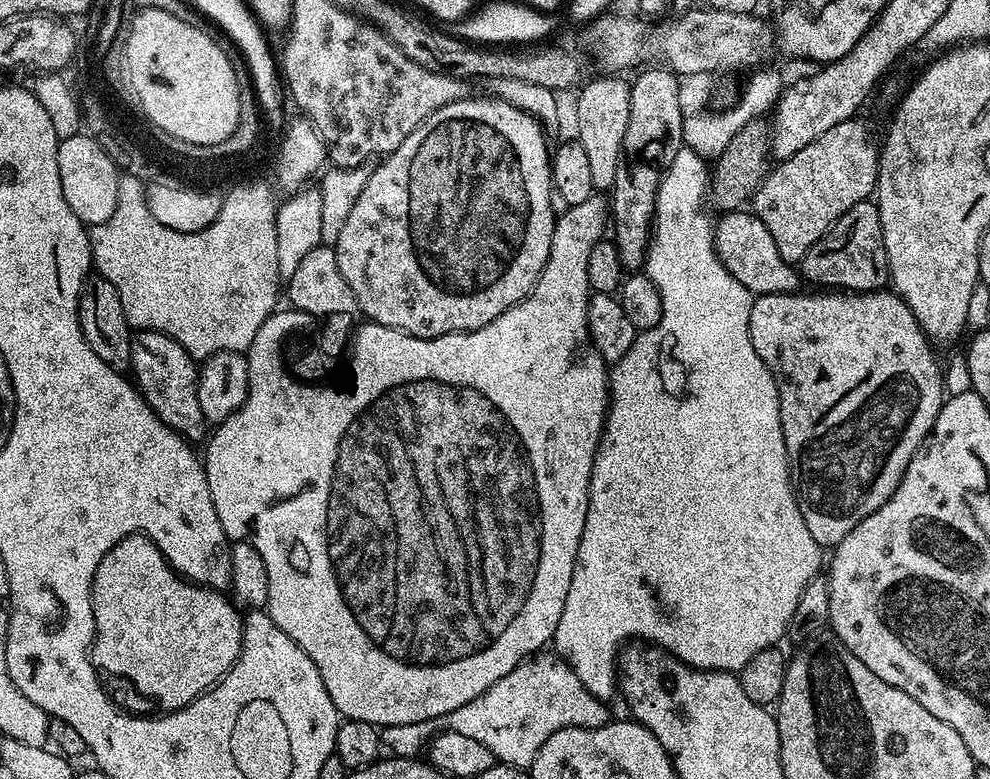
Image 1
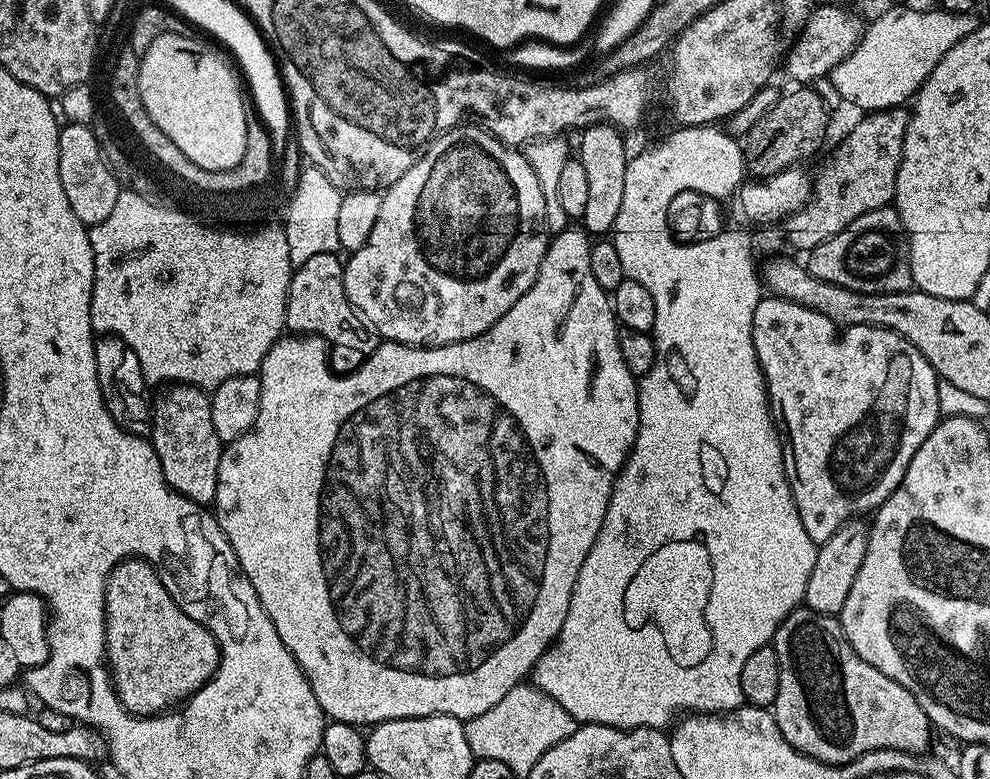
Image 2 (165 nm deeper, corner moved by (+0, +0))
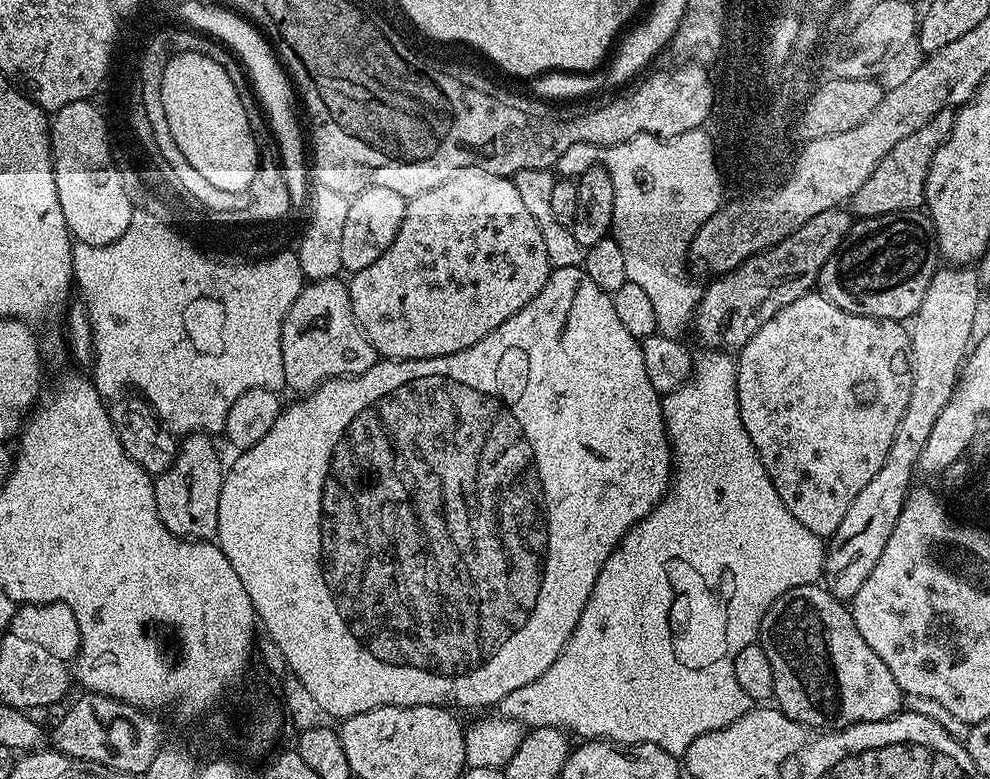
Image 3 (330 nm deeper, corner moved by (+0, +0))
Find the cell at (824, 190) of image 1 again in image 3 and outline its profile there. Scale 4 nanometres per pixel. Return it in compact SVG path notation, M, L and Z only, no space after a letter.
M943 108L938 110L938 114L934 114L934 118L930 118L930 122L926 122L926 126L914 130L910 138L902 138L902 142L898 142L898 146L894 146L894 150L890 150L890 154L886 154L882 162L878 162L874 174L870 174L870 178L866 178L864 185L852 195L850 208L853 209L851 208L851 211L857 217L863 218L919 209L924 204L924 187L926 174L930 170L930 162L938 146L942 146L942 142L948 140L955 117L956 113L953 109Z

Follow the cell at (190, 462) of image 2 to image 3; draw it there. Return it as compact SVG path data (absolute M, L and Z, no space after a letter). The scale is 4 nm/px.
M193 432L185 435L179 441L176 449L176 460L169 466L167 472L159 473L154 480L154 502L158 506L158 518L162 518L162 522L166 526L166 530L170 530L170 534L179 536L182 540L203 540L205 542L211 541L218 530L218 498L222 498L222 482L224 481L224 472L222 471L222 464L220 468L220 456L216 453L216 448L211 444L209 437L203 432Z

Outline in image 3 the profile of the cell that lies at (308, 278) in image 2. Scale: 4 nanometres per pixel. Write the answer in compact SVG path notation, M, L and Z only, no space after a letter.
M340 278L305 283L282 322L284 388L300 392L296 394L307 394L327 380L357 376L377 363L374 346L356 324L347 283Z

